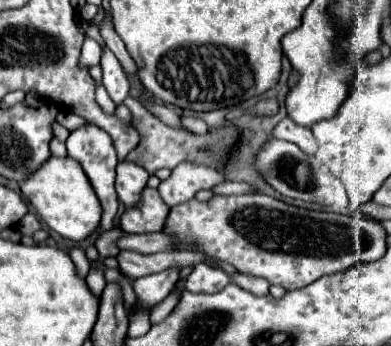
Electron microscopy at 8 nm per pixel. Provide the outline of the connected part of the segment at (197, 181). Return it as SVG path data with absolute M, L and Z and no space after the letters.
M185 160L177 164L177 168L173 168L171 176L163 180L157 190L167 206L175 206L185 200L191 200L197 190L209 190L223 180L225 178L217 170Z

